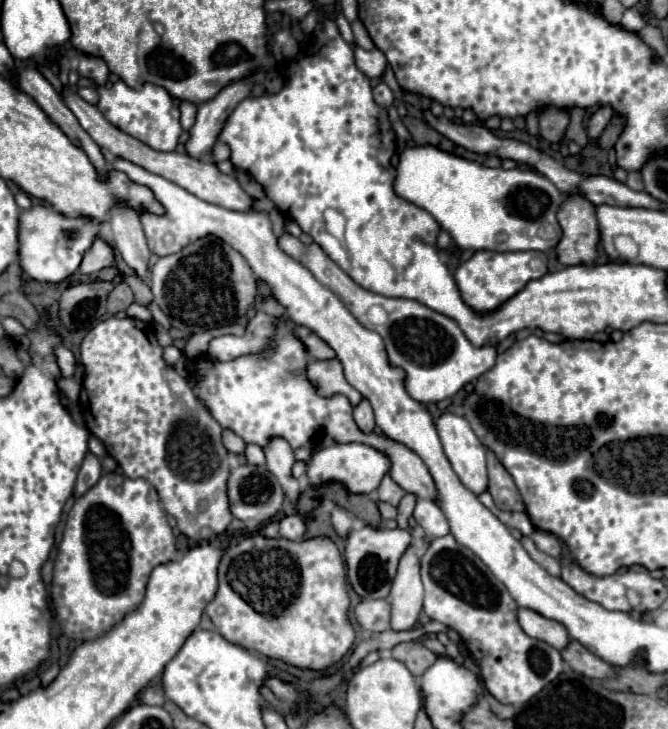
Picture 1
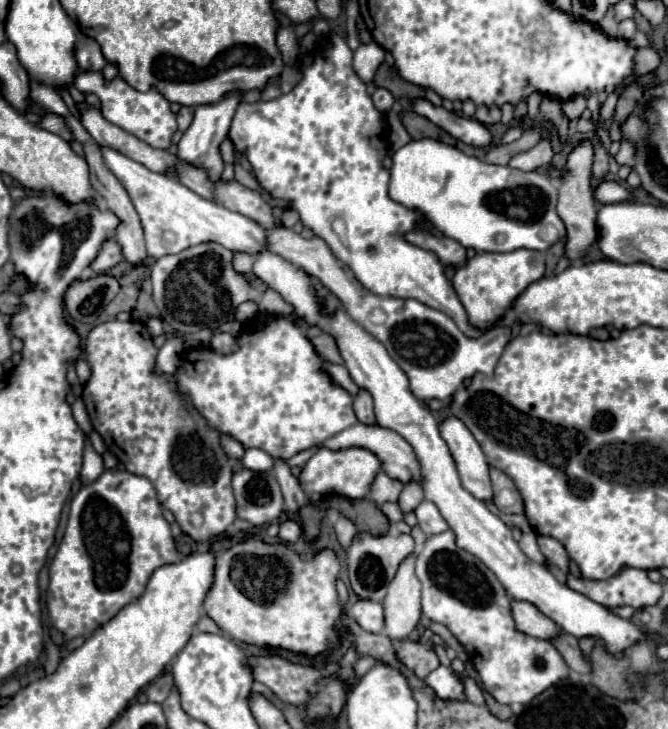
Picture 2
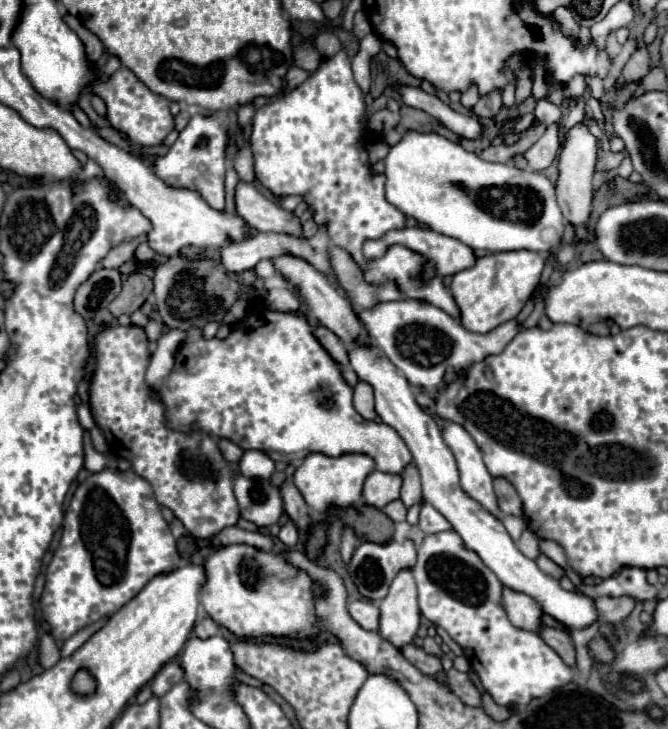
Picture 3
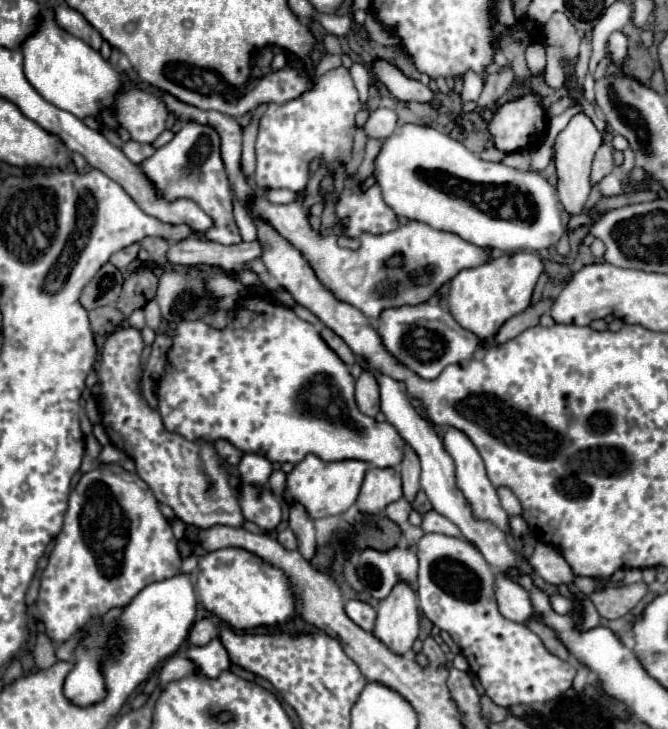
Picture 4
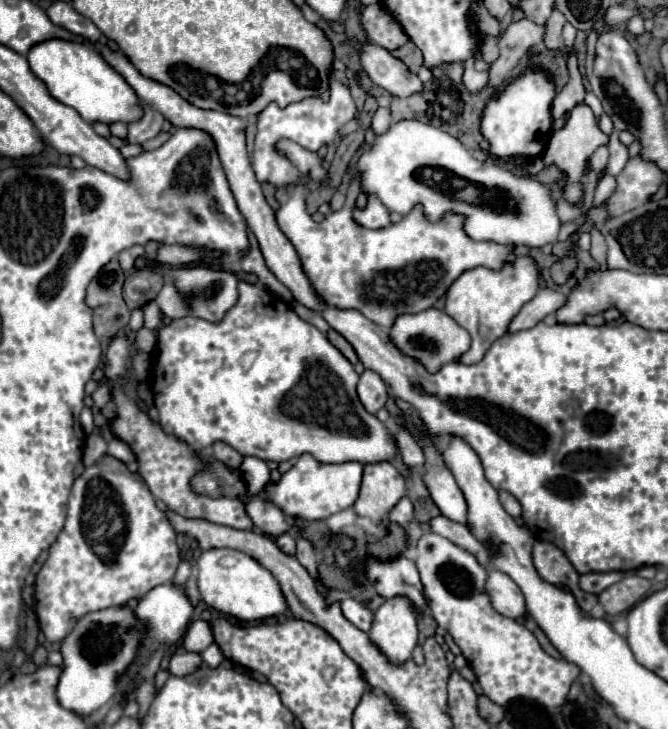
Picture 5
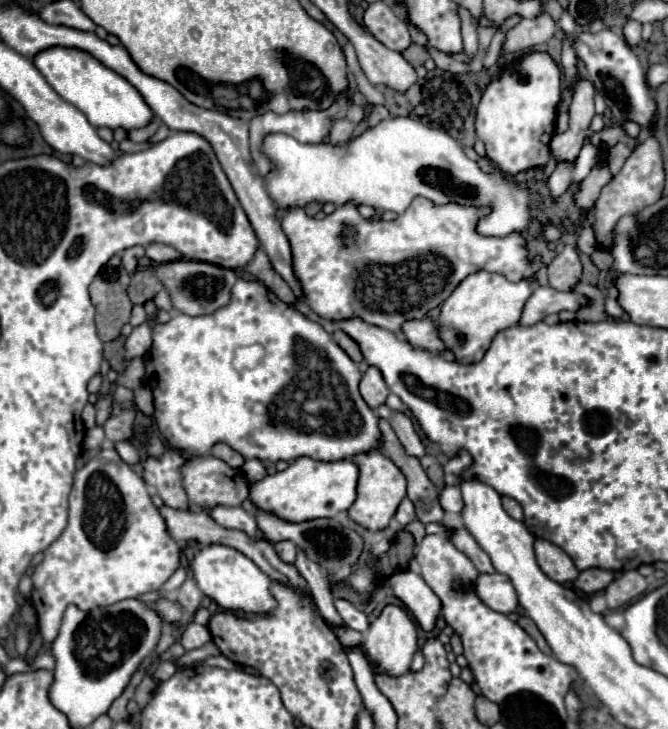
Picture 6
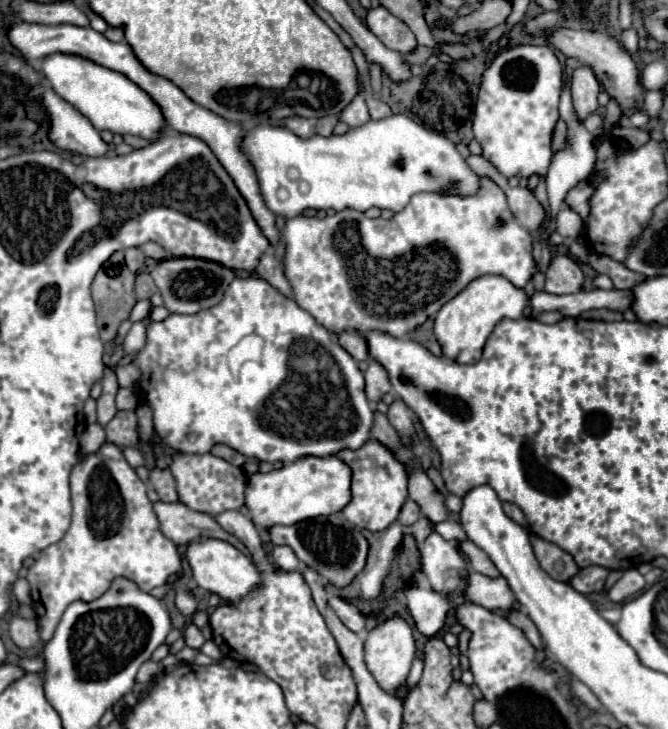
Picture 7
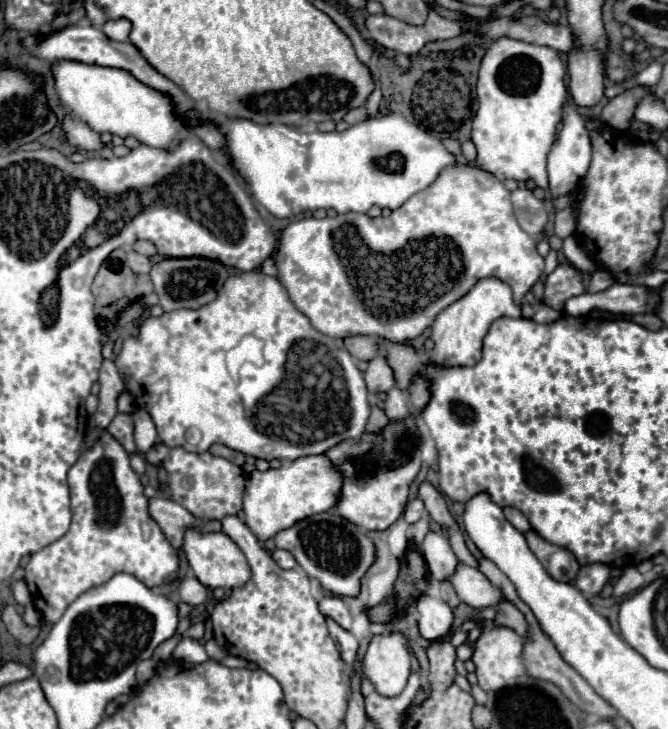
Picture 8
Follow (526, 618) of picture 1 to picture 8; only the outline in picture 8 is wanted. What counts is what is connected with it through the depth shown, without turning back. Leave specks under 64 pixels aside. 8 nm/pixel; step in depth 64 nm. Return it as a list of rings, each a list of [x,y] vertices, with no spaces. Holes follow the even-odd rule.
[[[460,564],[460,568],[456,570],[452,584],[454,584],[460,600],[472,608],[478,608],[478,610],[496,606],[502,600],[506,600],[502,590],[498,586],[494,586],[480,570],[464,566],[464,564]]]

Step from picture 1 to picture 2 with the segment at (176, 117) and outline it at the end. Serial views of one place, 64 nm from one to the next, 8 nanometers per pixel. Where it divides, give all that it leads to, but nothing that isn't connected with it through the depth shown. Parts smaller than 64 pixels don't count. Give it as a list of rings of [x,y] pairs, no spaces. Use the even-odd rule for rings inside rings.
[[[82,72],[74,86],[80,90],[80,92],[92,92],[100,98],[100,110],[102,110],[102,116],[120,126],[122,130],[130,132],[132,136],[144,140],[146,144],[150,144],[152,148],[170,148],[172,144],[172,136],[176,134],[178,130],[178,124],[176,124],[176,114],[172,112],[170,108],[170,102],[156,90],[156,88],[150,88],[148,92],[136,92],[134,88],[130,88],[122,78],[114,78],[110,82],[106,82],[102,78],[102,74],[98,72]]]

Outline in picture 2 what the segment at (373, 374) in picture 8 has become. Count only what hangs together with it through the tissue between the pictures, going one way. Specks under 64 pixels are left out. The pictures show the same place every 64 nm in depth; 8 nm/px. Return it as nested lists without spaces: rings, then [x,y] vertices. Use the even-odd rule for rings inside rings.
[[[358,392],[358,396],[354,398],[354,414],[366,426],[376,424],[374,410],[372,410],[372,398],[368,396],[368,392]]]

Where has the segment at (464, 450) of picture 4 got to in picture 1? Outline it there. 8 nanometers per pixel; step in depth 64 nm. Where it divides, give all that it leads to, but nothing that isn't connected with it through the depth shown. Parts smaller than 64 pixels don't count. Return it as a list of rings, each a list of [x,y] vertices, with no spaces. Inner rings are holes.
[[[446,412],[436,420],[436,430],[442,440],[446,458],[462,484],[474,494],[488,488],[486,478],[486,448],[474,434],[470,422],[464,416]]]

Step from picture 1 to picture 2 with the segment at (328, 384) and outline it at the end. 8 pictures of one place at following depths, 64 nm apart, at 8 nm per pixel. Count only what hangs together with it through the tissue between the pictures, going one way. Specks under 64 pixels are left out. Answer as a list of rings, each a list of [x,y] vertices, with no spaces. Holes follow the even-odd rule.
[[[324,364],[324,372],[330,376],[330,380],[336,386],[350,392],[350,396],[358,396],[358,388],[356,388],[356,384],[352,384],[352,380],[348,376],[348,370],[342,364]]]

